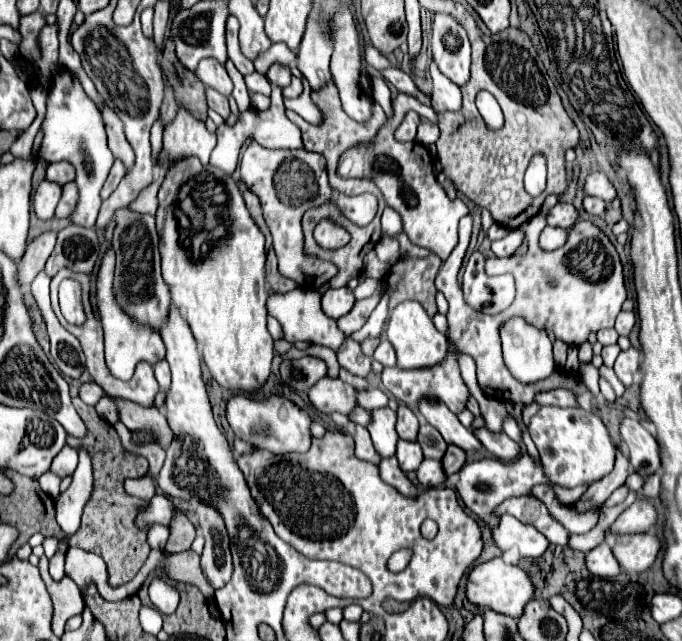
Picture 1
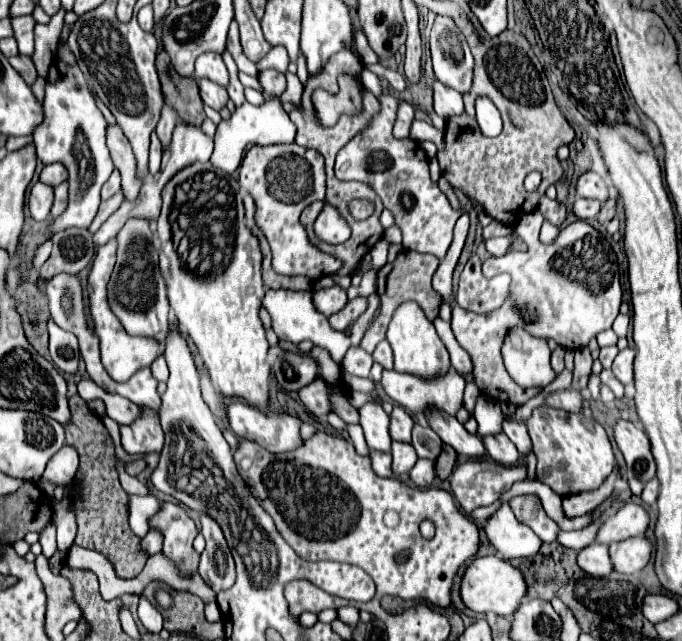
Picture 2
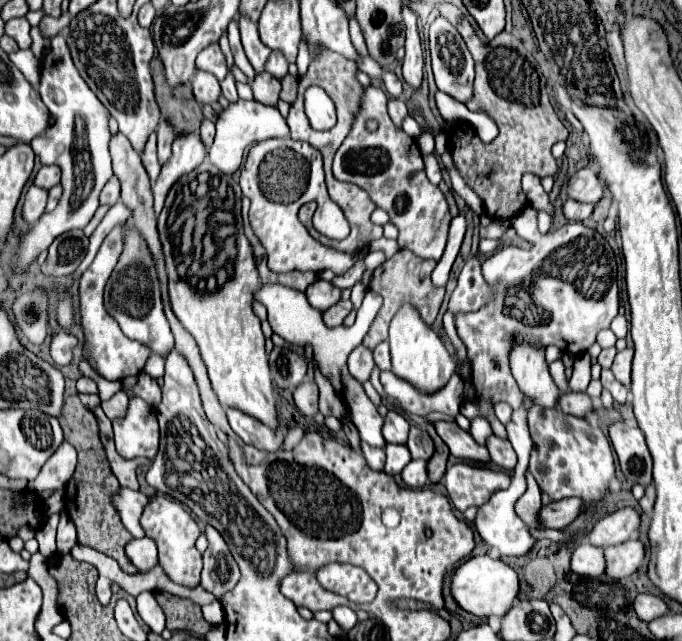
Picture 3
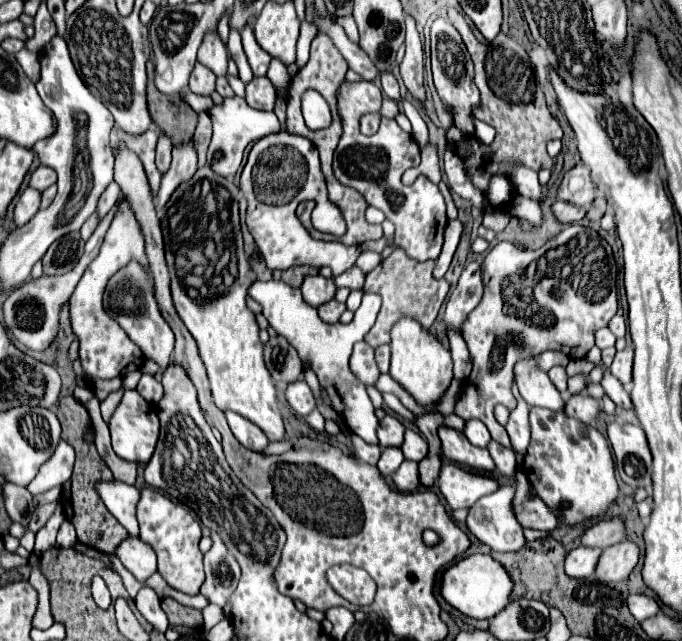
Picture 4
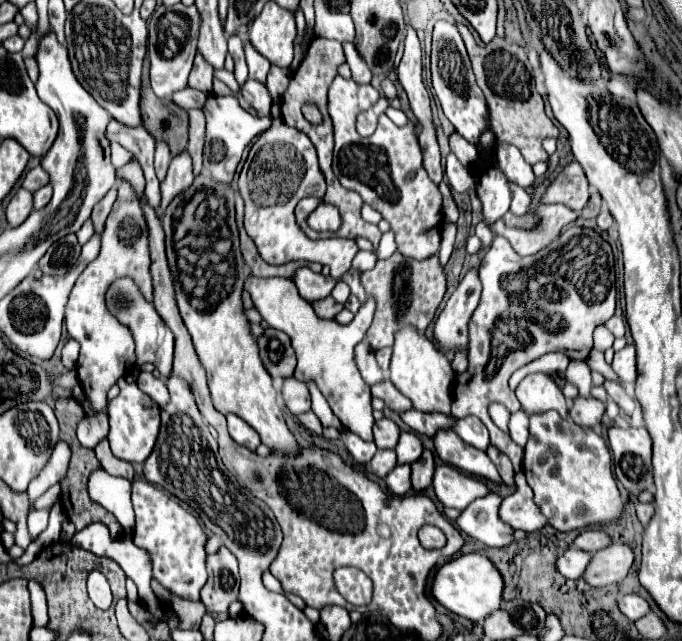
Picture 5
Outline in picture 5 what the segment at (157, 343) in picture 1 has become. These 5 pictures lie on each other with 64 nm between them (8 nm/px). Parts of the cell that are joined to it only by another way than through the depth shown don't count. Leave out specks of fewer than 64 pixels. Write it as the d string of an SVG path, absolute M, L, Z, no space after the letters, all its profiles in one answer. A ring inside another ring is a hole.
M122 182L118 186L118 198L106 220L100 254L94 262L86 266L86 270L76 280L66 306L66 328L70 336L80 342L80 358L78 358L76 372L88 400L92 400L92 406L98 412L106 408L106 392L116 384L120 376L126 376L136 366L132 334L108 312L104 304L104 294L112 280L118 280L120 276L134 276L140 292L144 294L146 300L152 301L153 285L148 268L150 268L150 256L148 256L146 222L140 212L140 204L136 196L132 196L132 188L128 188L128 184ZM128 222L134 222L134 226L128 226Z

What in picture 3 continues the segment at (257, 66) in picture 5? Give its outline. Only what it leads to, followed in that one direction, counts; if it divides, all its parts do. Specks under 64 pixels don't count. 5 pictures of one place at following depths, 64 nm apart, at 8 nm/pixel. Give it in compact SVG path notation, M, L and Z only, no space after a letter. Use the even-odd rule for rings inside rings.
M244 12L238 14L238 24L240 24L240 34L242 34L244 52L246 52L248 60L250 60L250 64L254 66L254 70L256 70L256 72L262 72L262 70L264 70L264 62L266 62L268 56L270 56L270 50L268 50L268 46L260 40L256 22L252 22Z

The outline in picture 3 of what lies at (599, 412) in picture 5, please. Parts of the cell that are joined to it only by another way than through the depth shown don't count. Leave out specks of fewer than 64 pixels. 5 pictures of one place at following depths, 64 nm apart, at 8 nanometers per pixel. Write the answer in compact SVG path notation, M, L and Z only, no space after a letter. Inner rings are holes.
M566 392L558 398L558 408L562 408L566 414L574 416L586 416L586 412L592 410L592 400L584 392Z

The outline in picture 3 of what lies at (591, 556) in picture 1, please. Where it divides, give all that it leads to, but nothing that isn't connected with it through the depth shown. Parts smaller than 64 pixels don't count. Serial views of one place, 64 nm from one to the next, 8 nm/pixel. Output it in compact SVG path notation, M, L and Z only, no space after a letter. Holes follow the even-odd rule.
M582 542L572 554L572 570L580 576L604 576L606 574L604 548L592 546L590 542Z

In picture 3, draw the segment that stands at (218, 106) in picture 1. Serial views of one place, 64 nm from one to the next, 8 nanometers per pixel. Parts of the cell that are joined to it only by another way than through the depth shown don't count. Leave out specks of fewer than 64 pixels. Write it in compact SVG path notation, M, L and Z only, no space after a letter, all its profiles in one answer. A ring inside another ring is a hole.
M196 72L194 80L192 80L192 90L200 104L214 104L222 96L220 82L208 72Z

